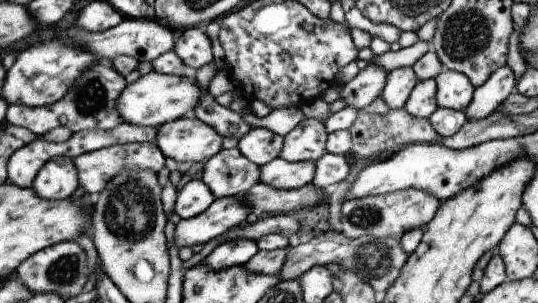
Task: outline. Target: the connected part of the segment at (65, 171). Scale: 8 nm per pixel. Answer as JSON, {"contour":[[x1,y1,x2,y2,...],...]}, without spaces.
{"contour":[[59,157,45,162,32,180,34,193,50,201,71,197,78,186,77,171,72,160]]}

